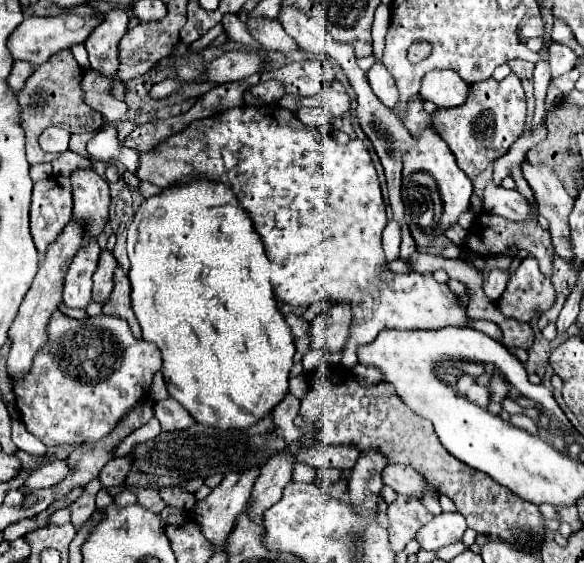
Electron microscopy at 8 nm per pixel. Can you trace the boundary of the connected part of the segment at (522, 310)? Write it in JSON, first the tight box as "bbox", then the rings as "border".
{"bbox":[498,255,556,321],"border":[[[528,255],[508,281],[508,289],[500,297],[498,305],[506,317],[518,321],[530,321],[536,313],[542,313],[552,307],[556,291],[540,269],[538,261]]]}

